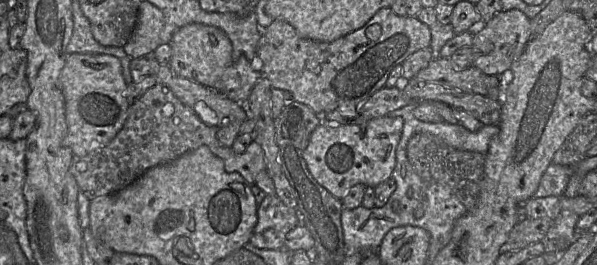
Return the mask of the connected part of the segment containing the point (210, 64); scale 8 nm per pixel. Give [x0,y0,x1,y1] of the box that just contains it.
[169,23,232,88]

